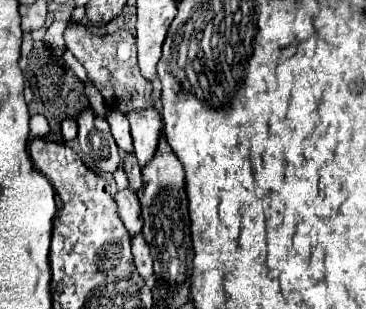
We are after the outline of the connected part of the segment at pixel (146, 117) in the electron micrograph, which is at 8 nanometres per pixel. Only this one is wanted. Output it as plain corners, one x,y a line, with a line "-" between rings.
157,108
135,110
127,114
127,120
131,124
131,138
135,146
133,154
137,156
139,164
145,166
153,158
153,152
157,150
159,134
163,130
161,114

